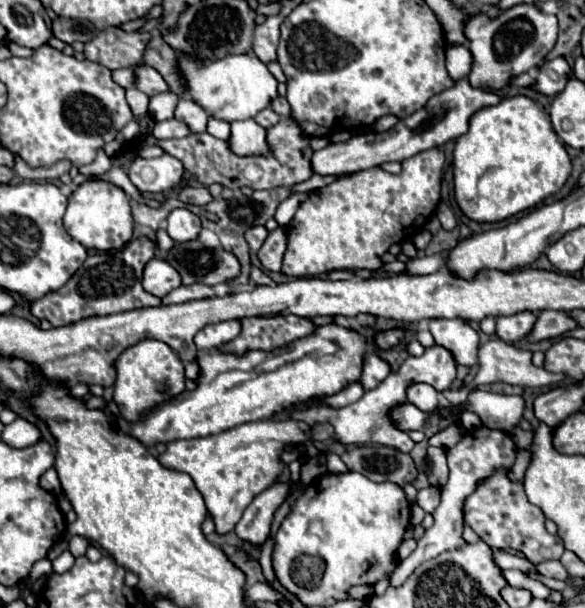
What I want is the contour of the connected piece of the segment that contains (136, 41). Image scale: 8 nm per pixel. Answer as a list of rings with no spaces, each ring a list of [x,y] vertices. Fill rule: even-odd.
[[[110,27],[100,31],[92,41],[84,45],[84,57],[108,69],[134,67],[142,59],[146,37],[150,37],[150,33],[126,33],[118,27]]]

